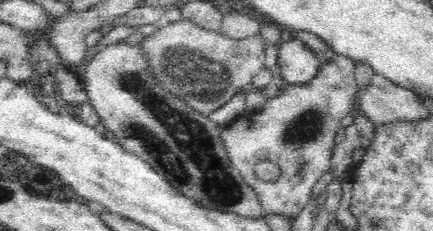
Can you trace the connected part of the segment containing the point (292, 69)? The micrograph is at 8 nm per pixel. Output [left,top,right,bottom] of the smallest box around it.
[277,38,320,85]

